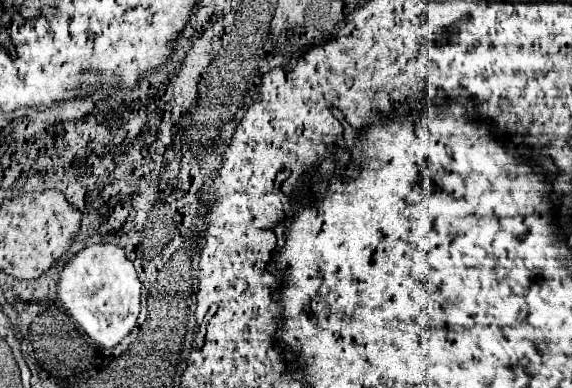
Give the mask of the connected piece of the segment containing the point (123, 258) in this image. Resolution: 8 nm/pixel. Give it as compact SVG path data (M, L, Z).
M113 243L87 245L83 251L67 259L57 279L57 297L67 313L97 345L107 349L117 345L135 327L139 315L139 293L141 281L133 261L125 255L123 247Z

